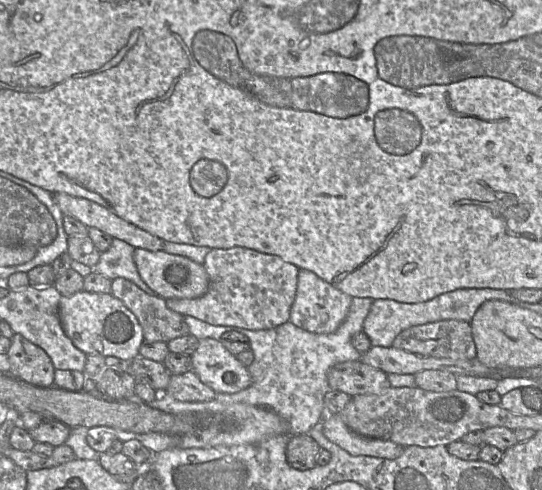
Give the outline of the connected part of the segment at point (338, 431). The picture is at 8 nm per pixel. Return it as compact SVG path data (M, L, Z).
M326 413L321 425L327 439L353 456L396 459L405 449L404 446L389 440L364 437L355 433L344 423L340 414Z

